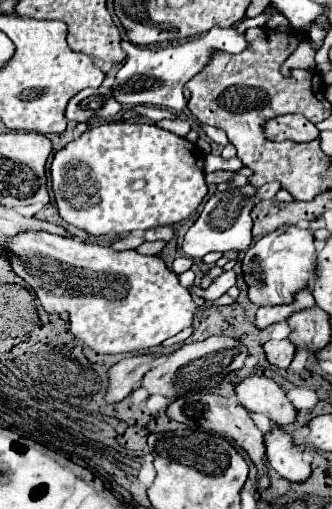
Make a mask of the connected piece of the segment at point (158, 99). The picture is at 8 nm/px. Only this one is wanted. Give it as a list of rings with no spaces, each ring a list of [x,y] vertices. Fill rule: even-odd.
[[[211,28],[201,38],[195,38],[177,46],[165,46],[159,50],[147,50],[147,48],[137,48],[135,44],[129,44],[125,50],[127,62],[125,66],[119,68],[115,82],[111,86],[111,94],[123,106],[153,104],[153,106],[163,106],[169,110],[185,112],[187,98],[183,96],[183,86],[189,78],[193,78],[197,72],[205,68],[211,52],[223,50],[223,52],[237,54],[237,52],[243,52],[245,48],[247,48],[245,36],[237,34],[235,28]]]

